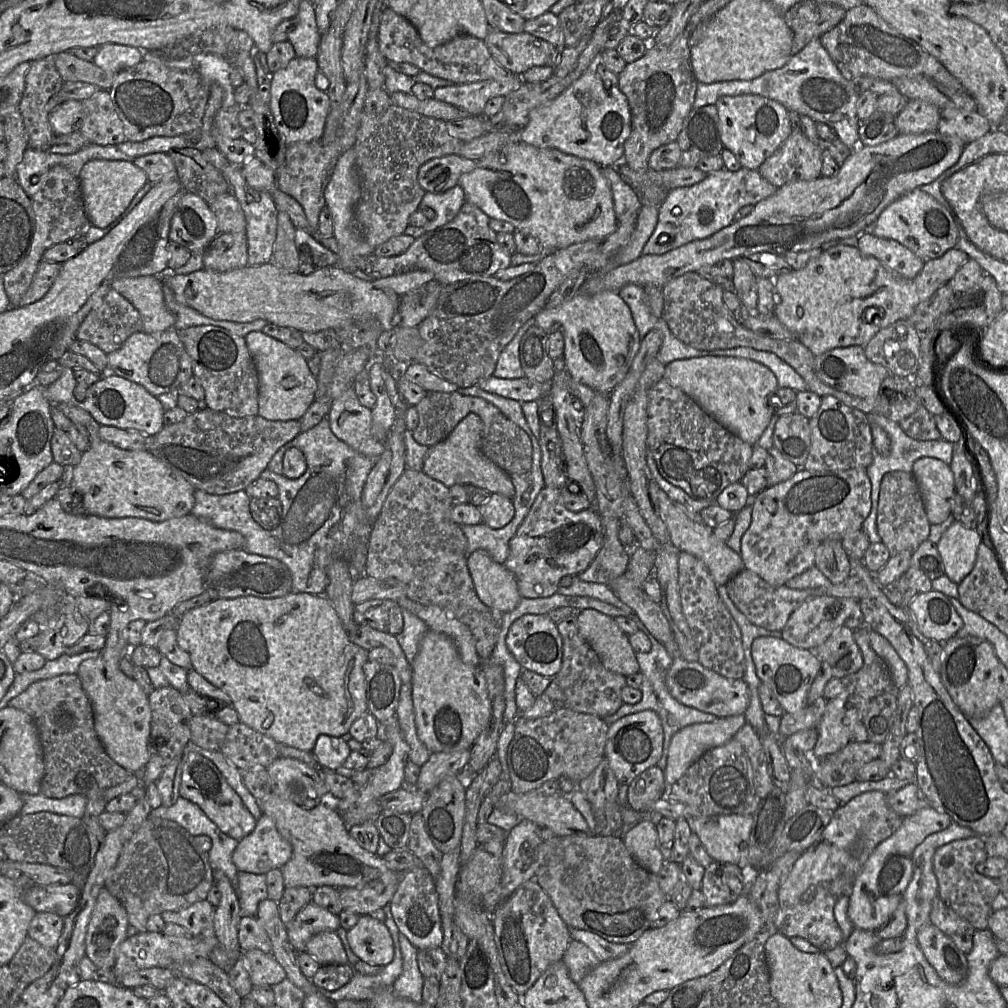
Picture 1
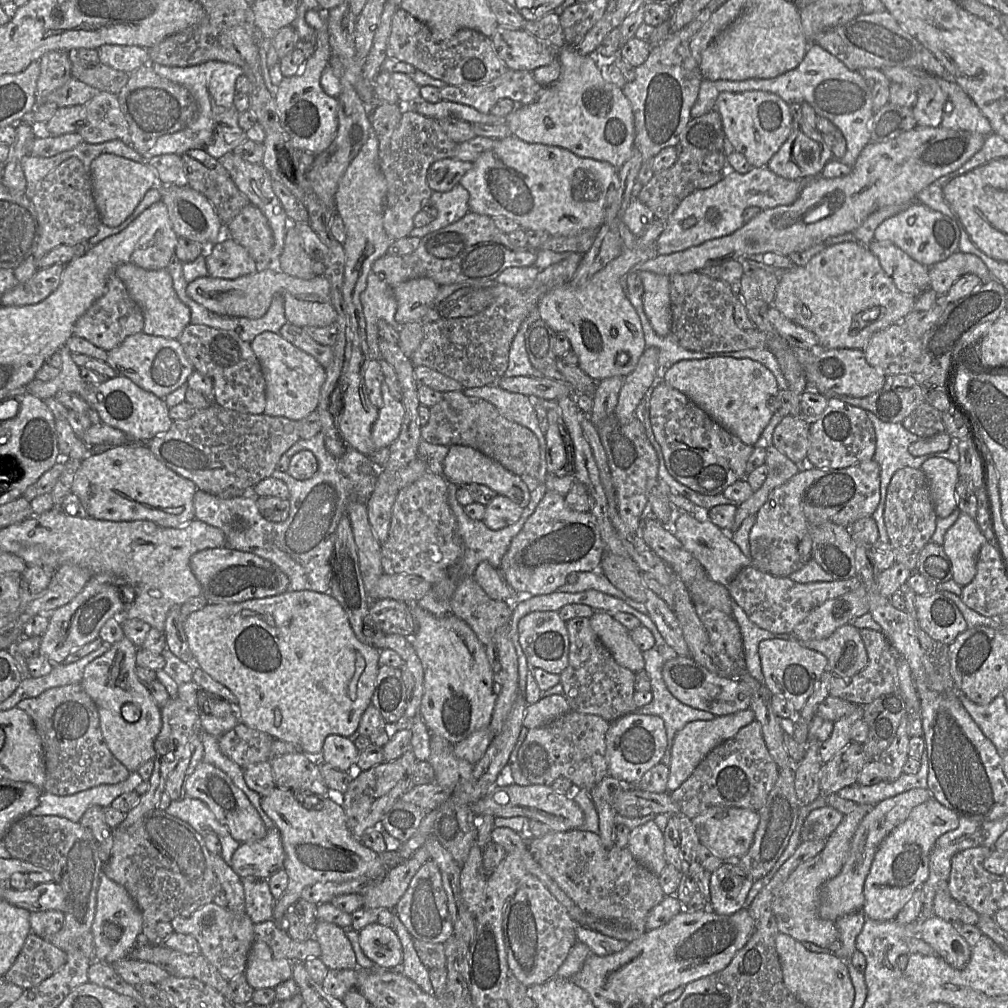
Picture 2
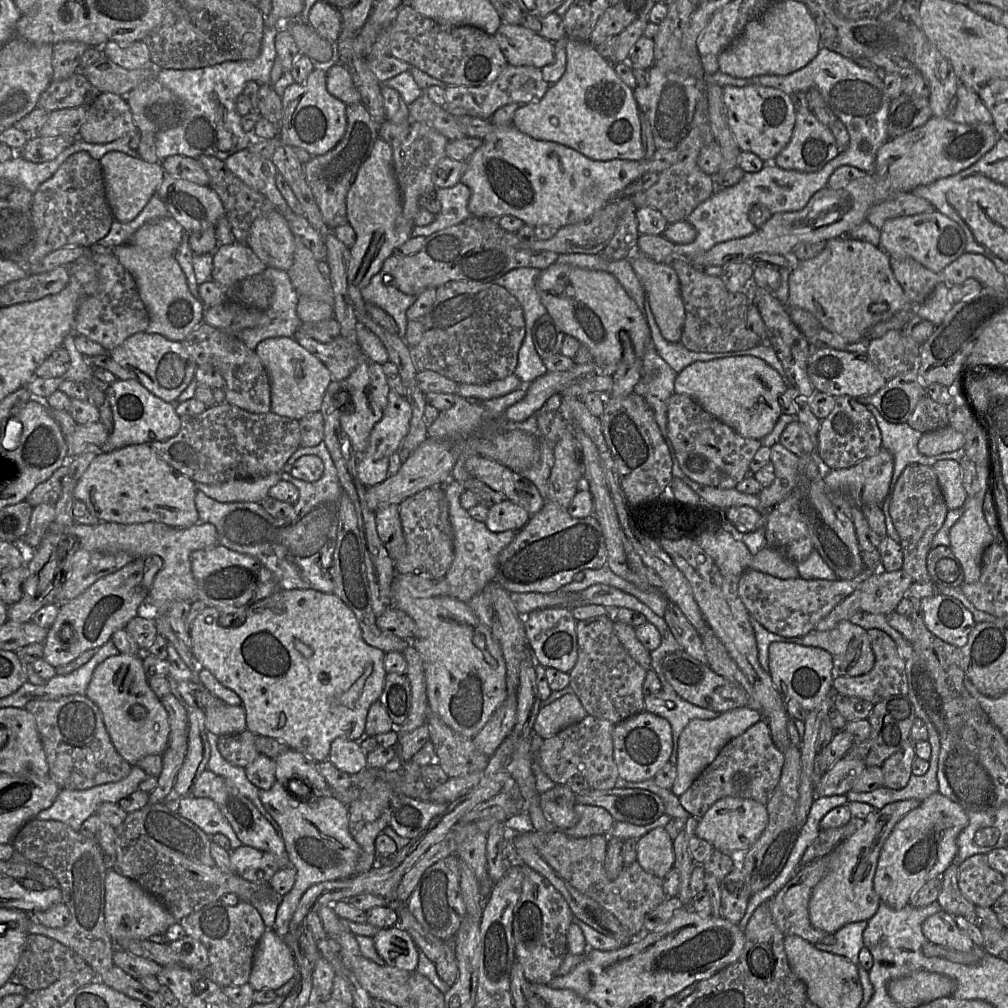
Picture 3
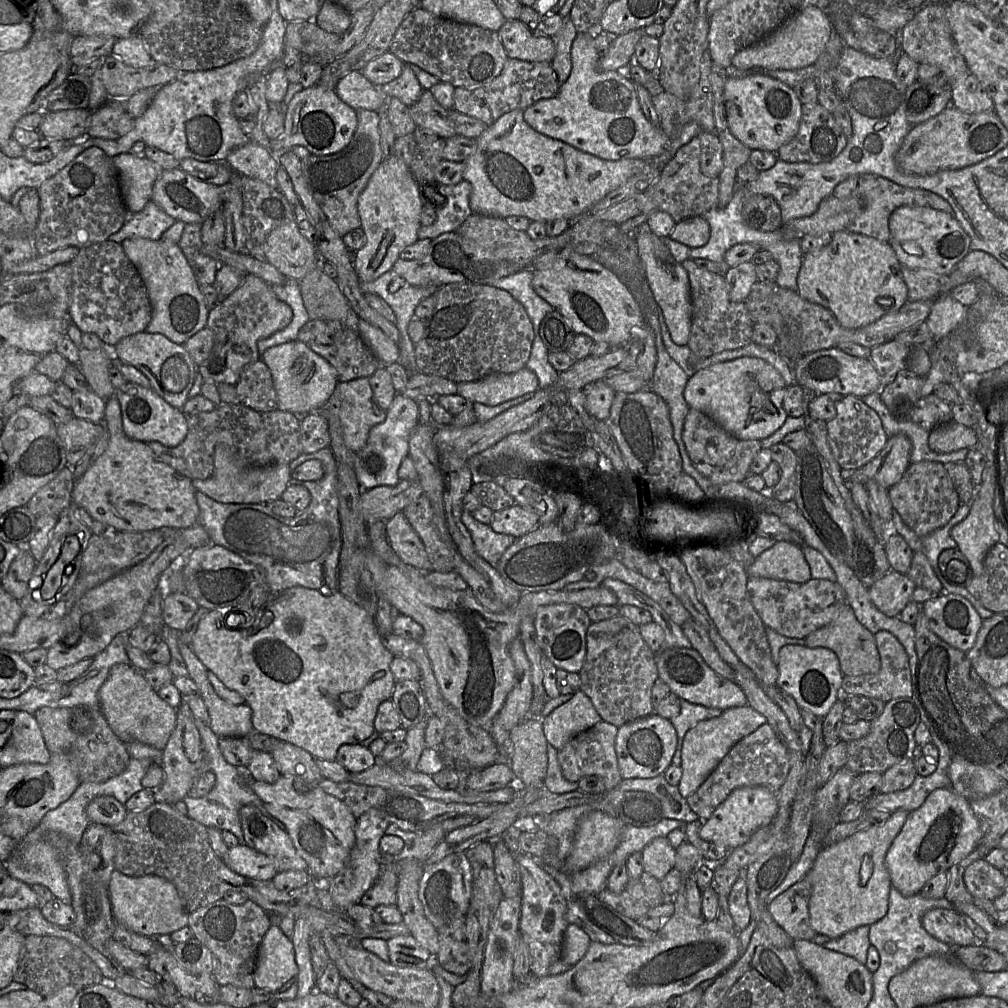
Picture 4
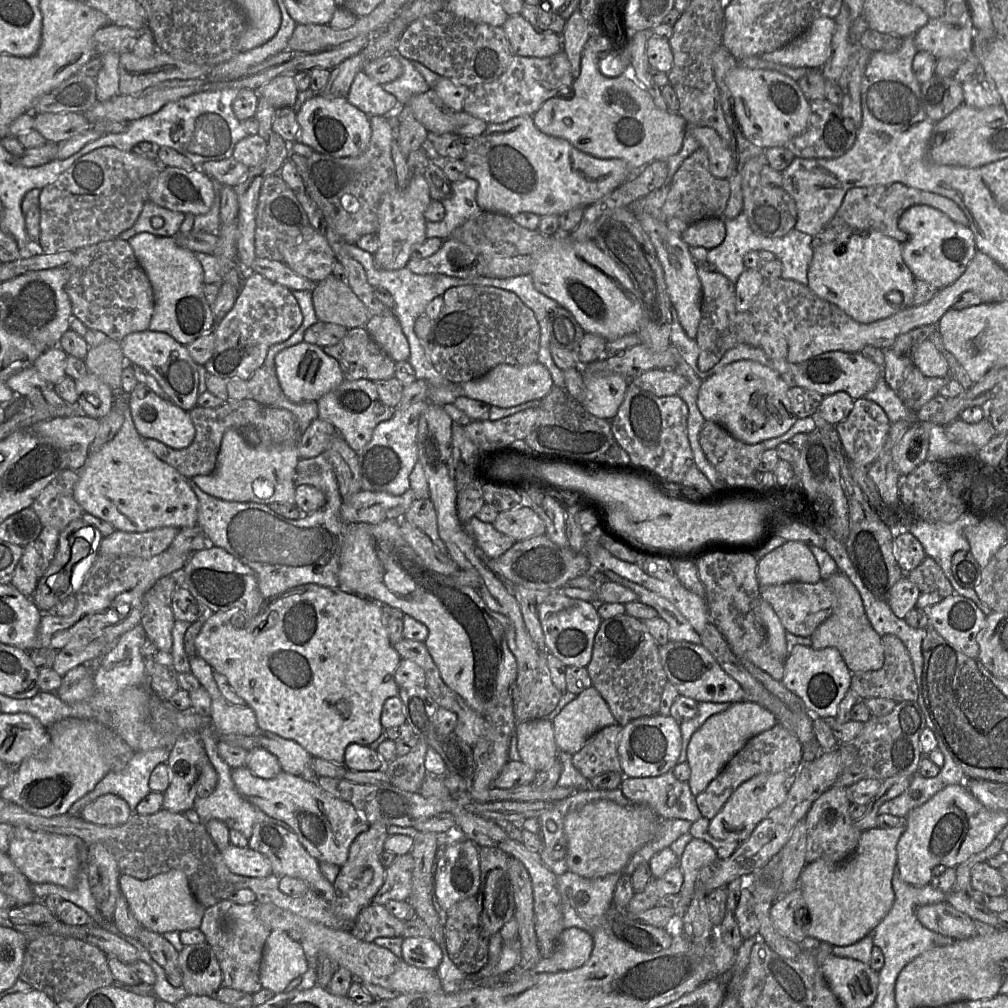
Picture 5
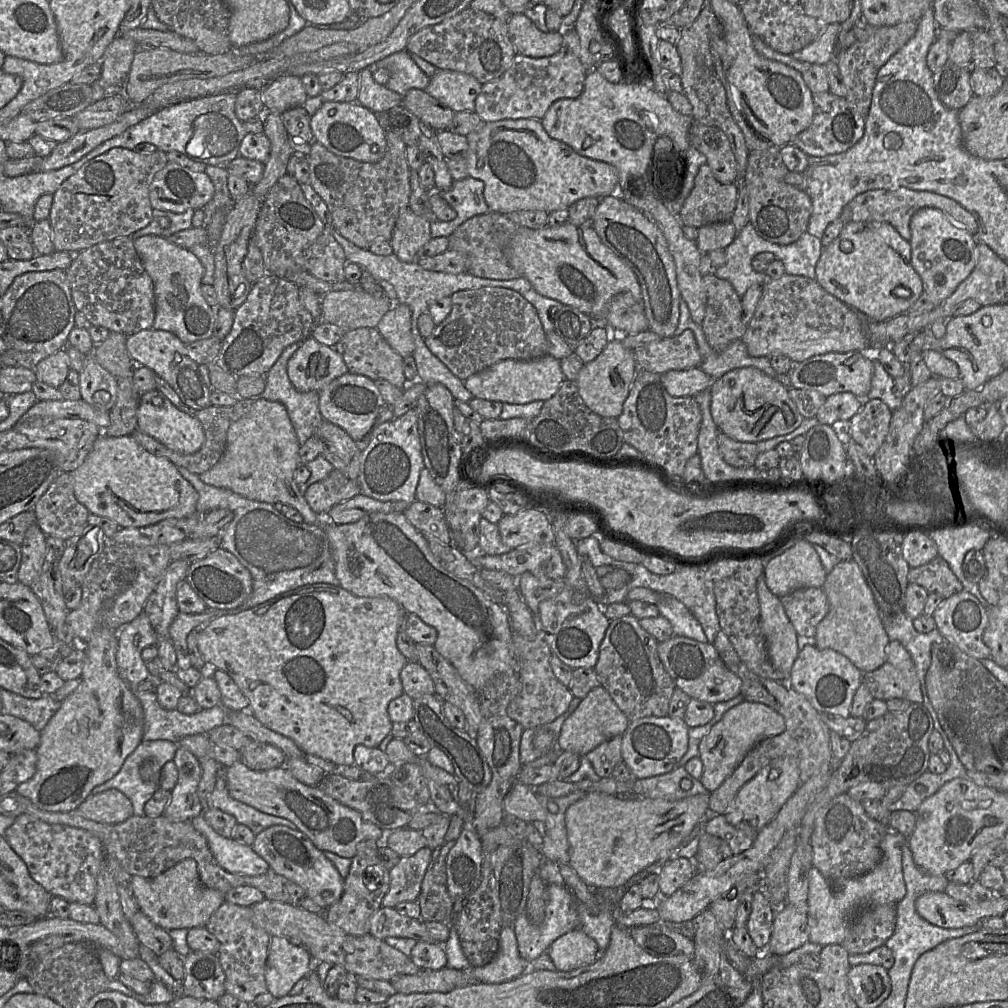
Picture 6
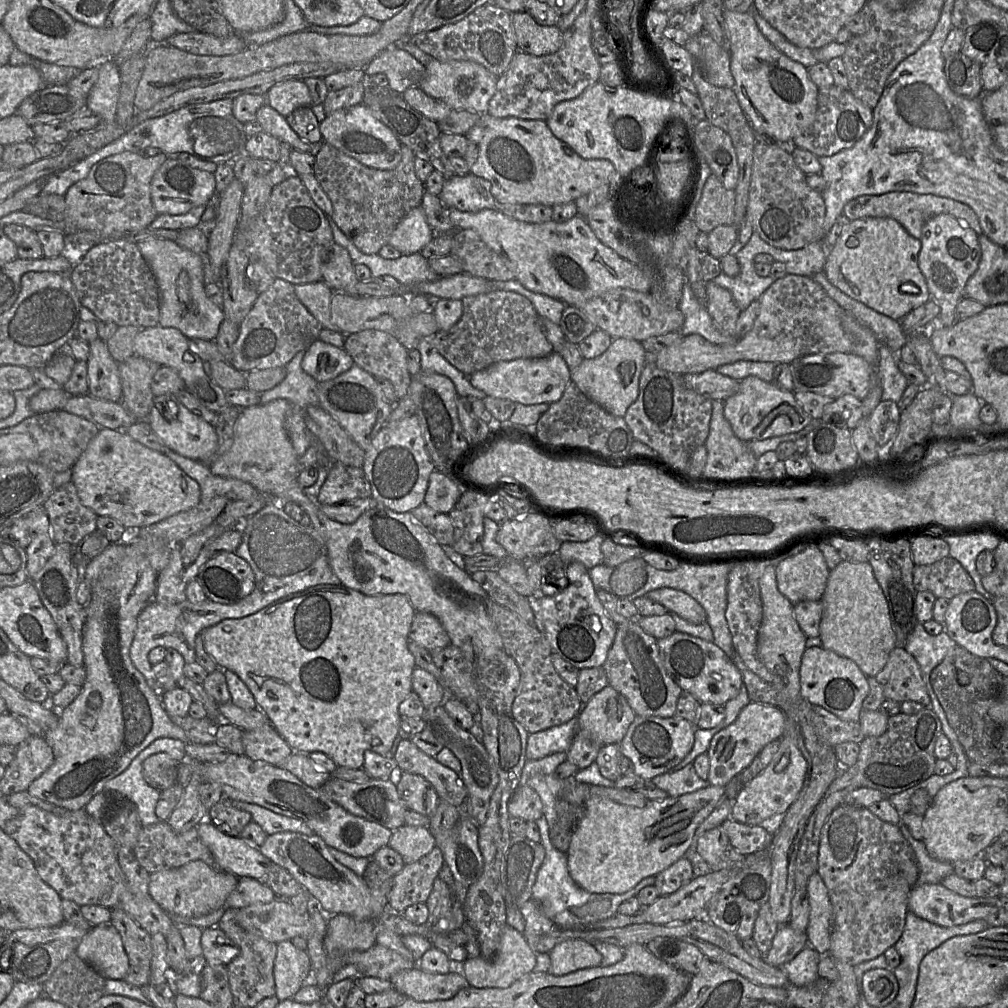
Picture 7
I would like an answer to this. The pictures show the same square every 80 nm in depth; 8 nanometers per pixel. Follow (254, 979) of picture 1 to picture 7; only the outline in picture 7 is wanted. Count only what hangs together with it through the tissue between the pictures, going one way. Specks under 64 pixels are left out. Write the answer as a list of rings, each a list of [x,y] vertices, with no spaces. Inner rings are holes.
[[[291,941],[277,943],[273,975],[275,996],[280,1000],[293,999],[297,991],[310,980],[310,957]]]

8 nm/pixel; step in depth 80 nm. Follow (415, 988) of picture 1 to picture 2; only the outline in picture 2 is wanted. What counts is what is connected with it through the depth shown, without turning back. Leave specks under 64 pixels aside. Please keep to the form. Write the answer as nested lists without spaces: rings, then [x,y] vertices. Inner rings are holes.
[[[393,909],[392,928],[396,931],[403,950],[401,972],[413,980],[423,991],[433,994],[433,988],[429,979],[430,970],[421,962],[414,947],[414,938],[408,932]]]

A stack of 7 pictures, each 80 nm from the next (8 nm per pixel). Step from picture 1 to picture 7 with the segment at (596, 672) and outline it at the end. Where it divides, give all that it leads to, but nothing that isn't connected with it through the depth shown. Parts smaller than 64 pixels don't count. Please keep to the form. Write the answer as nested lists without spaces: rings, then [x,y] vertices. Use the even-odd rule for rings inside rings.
[[[628,620],[617,626],[615,639],[602,666],[609,685],[626,698],[636,716],[673,717],[683,690],[665,669],[657,640],[646,633],[636,620]]]

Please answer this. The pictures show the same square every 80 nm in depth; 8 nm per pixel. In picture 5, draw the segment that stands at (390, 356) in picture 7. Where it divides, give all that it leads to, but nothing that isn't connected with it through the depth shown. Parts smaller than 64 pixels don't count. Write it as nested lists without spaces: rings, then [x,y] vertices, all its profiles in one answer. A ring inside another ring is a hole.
[[[365,327],[347,329],[337,344],[322,348],[339,362],[344,380],[394,378],[396,362],[378,346]]]

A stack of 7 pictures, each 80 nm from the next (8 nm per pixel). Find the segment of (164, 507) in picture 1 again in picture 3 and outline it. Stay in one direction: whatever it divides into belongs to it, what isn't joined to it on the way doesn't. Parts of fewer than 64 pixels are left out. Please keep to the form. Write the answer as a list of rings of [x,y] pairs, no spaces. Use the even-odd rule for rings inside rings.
[[[134,444],[97,455],[76,483],[73,497],[82,501],[100,522],[118,524],[157,522],[173,528],[188,528],[198,523],[195,505],[197,491],[194,481],[161,460],[149,444]]]

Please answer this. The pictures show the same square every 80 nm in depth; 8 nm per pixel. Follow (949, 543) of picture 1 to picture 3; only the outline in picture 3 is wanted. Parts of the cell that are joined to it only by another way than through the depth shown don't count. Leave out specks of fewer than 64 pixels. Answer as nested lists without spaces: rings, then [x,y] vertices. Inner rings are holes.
[[[986,457],[986,465],[977,465],[977,475],[981,489],[973,497],[967,497],[963,506],[964,513],[952,526],[949,532],[950,549],[959,560],[964,573],[964,583],[970,584],[978,581],[981,575],[981,561],[985,549],[995,541],[995,537],[985,519],[983,503],[987,491],[990,495],[990,461]]]

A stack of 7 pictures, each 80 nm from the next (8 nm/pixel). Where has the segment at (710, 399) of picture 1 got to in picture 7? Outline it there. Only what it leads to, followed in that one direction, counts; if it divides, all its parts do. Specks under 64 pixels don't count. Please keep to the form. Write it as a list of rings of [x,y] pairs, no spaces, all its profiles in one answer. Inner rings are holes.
[[[756,376],[740,380],[738,391],[723,401],[723,413],[736,437],[744,442],[795,433],[813,420],[795,400],[793,392],[782,390]]]

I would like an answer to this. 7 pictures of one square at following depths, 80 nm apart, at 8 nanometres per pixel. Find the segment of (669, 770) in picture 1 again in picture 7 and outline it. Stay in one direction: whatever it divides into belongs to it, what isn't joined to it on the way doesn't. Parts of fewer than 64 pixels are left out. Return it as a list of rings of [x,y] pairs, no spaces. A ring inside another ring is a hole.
[[[750,702],[730,725],[711,739],[707,754],[710,760],[708,782],[725,786],[734,776],[748,767],[753,759],[770,742],[780,739],[785,730],[786,718],[781,709],[767,703]]]

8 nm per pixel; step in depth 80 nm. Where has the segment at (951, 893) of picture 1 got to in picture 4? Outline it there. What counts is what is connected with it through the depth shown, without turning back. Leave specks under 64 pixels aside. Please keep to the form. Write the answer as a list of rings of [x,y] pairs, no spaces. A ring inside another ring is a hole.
[[[985,859],[972,862],[964,871],[964,883],[974,898],[993,901],[1006,891],[1006,874]]]

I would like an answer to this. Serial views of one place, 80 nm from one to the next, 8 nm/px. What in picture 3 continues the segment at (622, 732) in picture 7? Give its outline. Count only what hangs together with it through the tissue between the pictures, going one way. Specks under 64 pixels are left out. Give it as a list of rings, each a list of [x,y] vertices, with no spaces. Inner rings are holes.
[[[572,692],[542,707],[533,731],[541,738],[548,739],[588,715],[579,698]]]

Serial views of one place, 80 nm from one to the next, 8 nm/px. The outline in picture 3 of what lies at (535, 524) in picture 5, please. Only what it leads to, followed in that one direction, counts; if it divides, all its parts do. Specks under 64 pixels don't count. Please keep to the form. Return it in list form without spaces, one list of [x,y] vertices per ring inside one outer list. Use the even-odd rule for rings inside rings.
[[[506,499],[488,509],[485,525],[494,533],[520,531],[530,518],[530,514],[524,508]]]

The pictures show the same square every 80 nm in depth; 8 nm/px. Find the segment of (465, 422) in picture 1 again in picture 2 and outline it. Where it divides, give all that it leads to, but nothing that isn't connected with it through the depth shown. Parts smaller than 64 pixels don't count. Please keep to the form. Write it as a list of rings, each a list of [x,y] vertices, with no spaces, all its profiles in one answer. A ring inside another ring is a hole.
[[[452,445],[449,447],[442,464],[441,475],[444,476],[449,484],[457,486],[468,486],[470,484],[485,485],[498,495],[509,498],[523,509],[530,502],[531,491],[519,475],[513,474],[497,461],[469,446]]]

